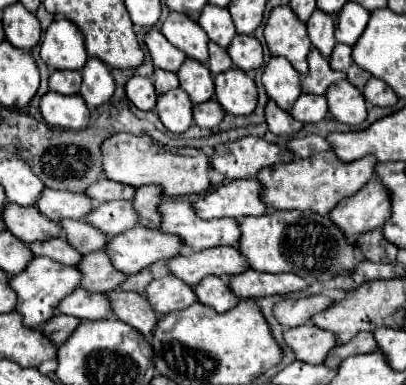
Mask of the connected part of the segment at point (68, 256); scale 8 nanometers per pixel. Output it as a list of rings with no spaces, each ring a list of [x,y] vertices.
[[[55,237],[49,241],[35,241],[27,245],[31,249],[31,253],[35,257],[49,257],[61,265],[75,265],[77,259],[81,259],[81,255],[77,255],[77,251],[73,251],[73,247],[69,247],[69,243],[65,243],[65,239]]]

